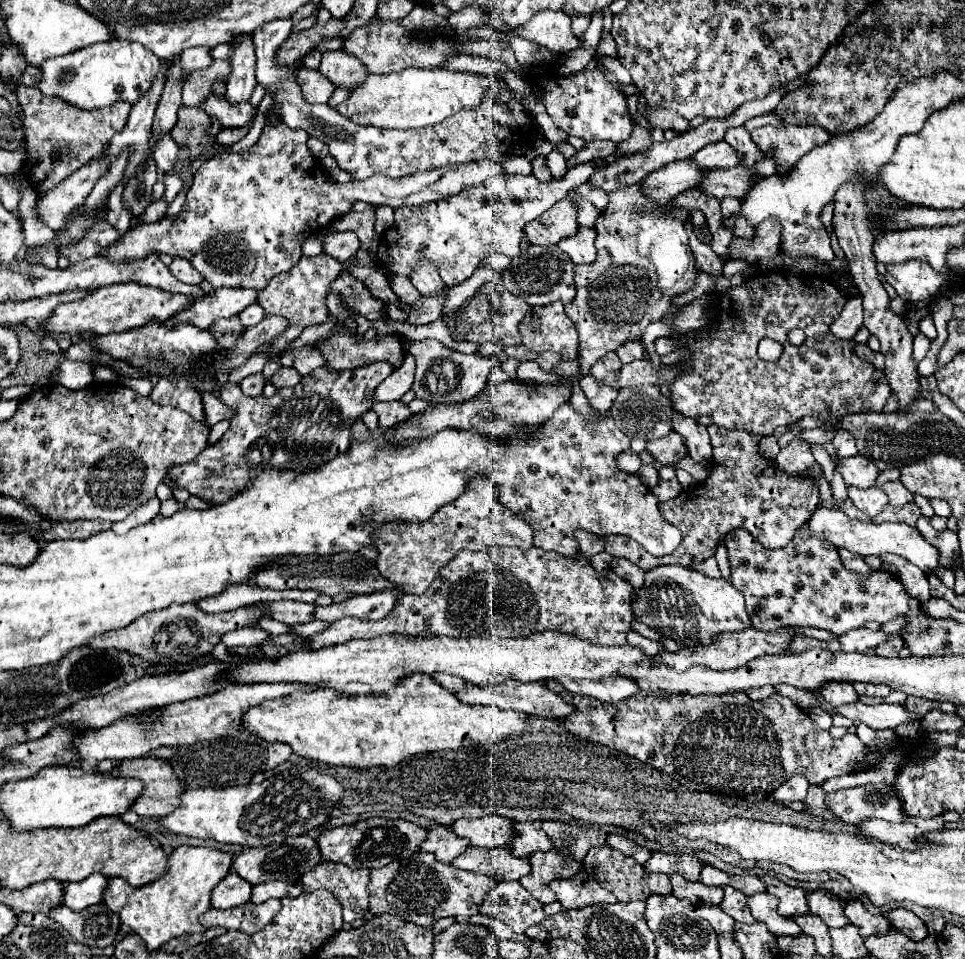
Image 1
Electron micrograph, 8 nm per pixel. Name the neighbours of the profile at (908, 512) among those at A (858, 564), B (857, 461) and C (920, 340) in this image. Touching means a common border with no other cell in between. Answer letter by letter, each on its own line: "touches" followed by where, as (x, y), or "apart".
A: apart
B: apart
C: apart

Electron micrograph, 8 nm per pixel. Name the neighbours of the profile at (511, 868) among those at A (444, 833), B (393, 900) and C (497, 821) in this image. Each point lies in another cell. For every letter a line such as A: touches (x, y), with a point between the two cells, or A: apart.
A: touches (460, 854)
B: touches (475, 872)
C: touches (489, 848)

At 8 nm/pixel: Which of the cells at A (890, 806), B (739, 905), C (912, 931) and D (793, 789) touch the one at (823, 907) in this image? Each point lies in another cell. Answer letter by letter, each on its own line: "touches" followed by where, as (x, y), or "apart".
A: apart
B: apart
C: apart
D: apart

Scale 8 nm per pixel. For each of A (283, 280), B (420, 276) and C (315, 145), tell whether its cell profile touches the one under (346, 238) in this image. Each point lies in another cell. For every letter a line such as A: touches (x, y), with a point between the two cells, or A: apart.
A: touches (335, 258)
B: apart
C: apart

